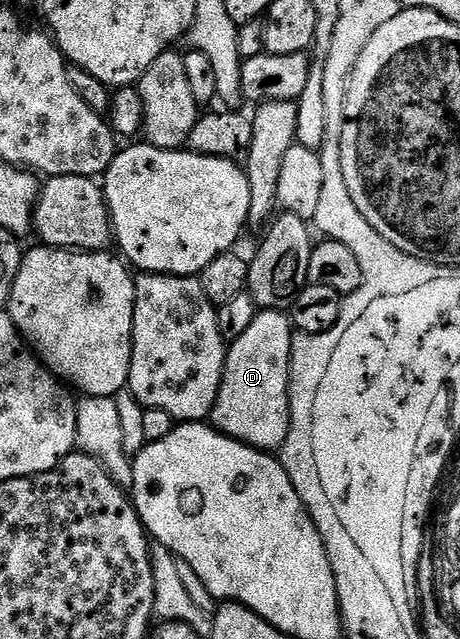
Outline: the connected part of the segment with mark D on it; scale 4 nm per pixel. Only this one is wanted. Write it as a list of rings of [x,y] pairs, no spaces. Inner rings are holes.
[[[261,309],[242,337],[231,341],[222,386],[210,420],[217,431],[260,451],[276,452],[289,436],[292,346],[291,317],[281,309]]]

